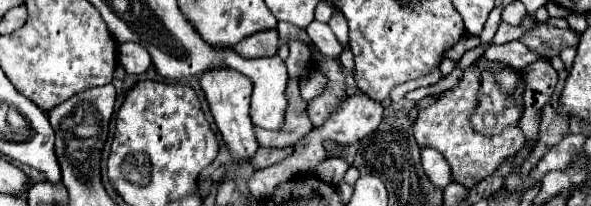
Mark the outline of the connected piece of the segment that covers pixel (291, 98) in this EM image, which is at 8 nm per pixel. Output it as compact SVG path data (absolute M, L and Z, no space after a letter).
M297 81L287 83L285 97L287 97L287 109L285 109L283 127L277 129L277 131L267 131L267 129L261 129L261 127L255 127L255 135L257 135L257 141L259 141L261 147L281 149L281 147L293 145L313 129L313 125L309 123L309 117L305 115L307 101L301 99Z

